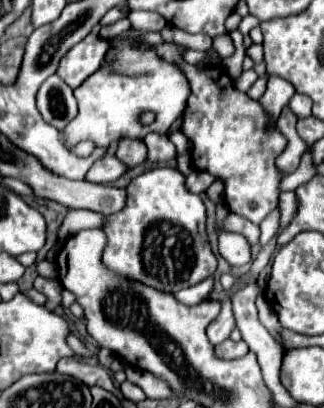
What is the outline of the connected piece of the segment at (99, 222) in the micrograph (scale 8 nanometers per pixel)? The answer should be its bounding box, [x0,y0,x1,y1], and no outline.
[59,210,105,240]

